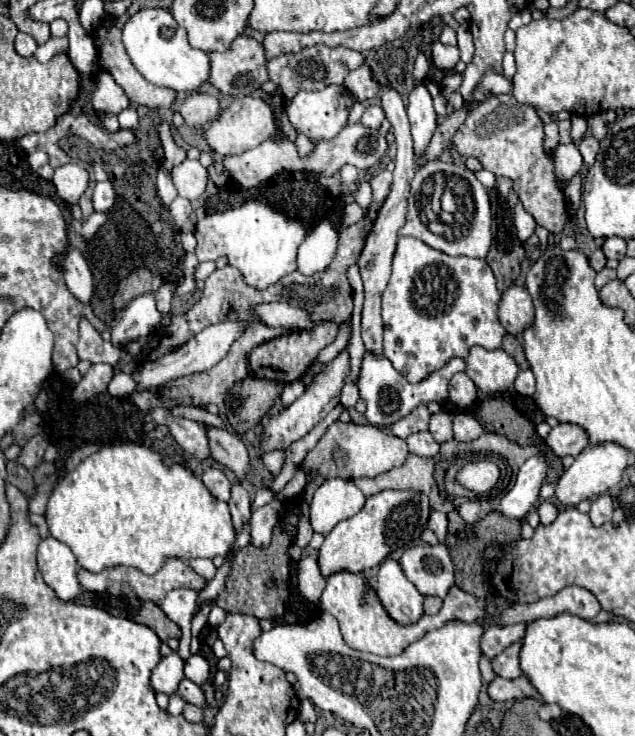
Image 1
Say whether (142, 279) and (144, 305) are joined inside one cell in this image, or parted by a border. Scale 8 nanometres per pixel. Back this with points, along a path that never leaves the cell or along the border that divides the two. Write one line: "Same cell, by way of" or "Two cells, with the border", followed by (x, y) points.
Two cells, with the border (123, 310), (134, 299), (136, 299), (136, 297), (140, 297), (140, 295), (145, 295), (148, 293), (154, 294)

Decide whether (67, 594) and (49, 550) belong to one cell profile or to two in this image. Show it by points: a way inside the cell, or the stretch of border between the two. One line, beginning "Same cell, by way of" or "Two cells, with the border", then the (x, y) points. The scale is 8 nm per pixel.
Same cell, by way of (63, 568)

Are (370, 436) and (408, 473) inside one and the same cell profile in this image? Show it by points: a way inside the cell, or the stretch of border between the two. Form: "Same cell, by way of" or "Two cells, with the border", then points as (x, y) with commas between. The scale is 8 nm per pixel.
Two cells, with the border (353, 480), (357, 478), (376, 478), (378, 475), (388, 473), (392, 469), (401, 467), (406, 462), (408, 455), (411, 454)

